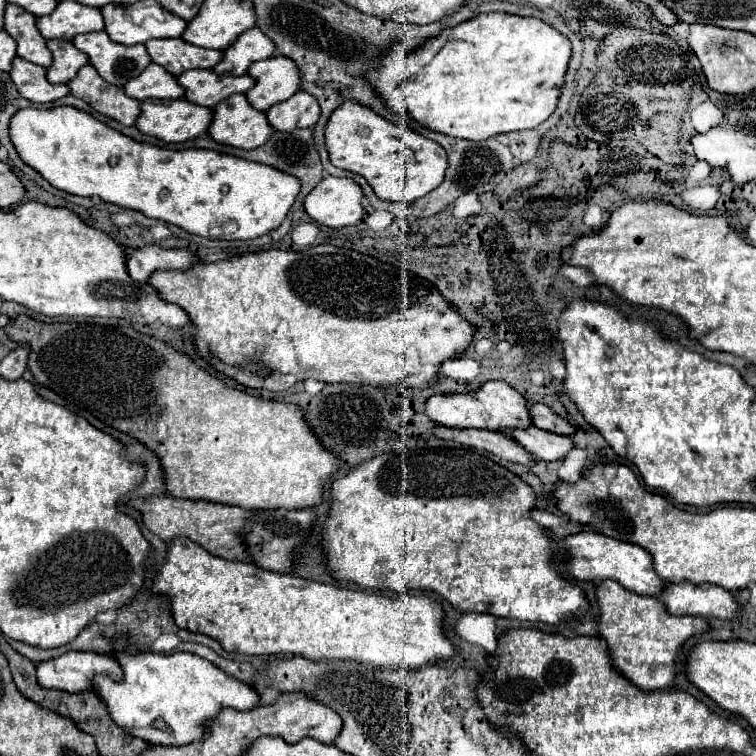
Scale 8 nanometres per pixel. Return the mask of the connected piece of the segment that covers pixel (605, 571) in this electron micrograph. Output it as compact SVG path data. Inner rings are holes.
M579 532L579 534L569 536L563 544L569 552L569 566L567 568L577 580L587 580L587 582L615 580L637 594L653 596L653 598L657 598L659 592L663 592L665 582L655 574L653 558L641 546L615 540L615 538L609 538L599 532Z

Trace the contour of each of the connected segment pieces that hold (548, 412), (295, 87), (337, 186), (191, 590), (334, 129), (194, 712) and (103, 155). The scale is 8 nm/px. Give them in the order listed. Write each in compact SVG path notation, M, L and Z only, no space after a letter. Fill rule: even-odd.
M535 404L531 406L531 414L533 414L533 426L539 426L543 430L549 432L557 432L557 434L567 434L573 436L575 434L575 426L571 426L567 420L563 420L561 416L557 416L549 406L545 404Z
M273 56L251 64L249 76L255 76L257 84L247 92L247 100L253 108L263 112L301 90L299 68L285 56Z
M327 176L305 198L305 212L329 228L353 226L365 214L363 198L363 190L355 180Z
M185 536L175 540L169 546L169 558L157 572L157 578L155 578L155 584L153 584L153 592L167 594L171 598L171 612L173 612L173 618L175 618L177 626L187 628L191 632L207 634L207 636L219 640L221 646L227 652L241 652L241 654L295 654L295 656L305 656L305 658L315 660L315 662L321 662L321 660L327 660L327 662L331 662L331 660L353 660L353 662L361 662L361 664L367 664L371 668L381 668L381 670L397 670L397 668L419 670L423 666L435 664L437 660L449 660L449 658L457 656L457 648L449 640L449 636L445 632L445 612L443 612L443 606L437 600L429 598L429 596L403 594L399 598L389 598L389 596L381 596L381 594L373 594L373 592L365 592L365 590L349 590L349 588L341 588L341 586L315 582L315 580L305 580L305 578L299 578L299 576L293 576L293 574L279 574L279 572L263 570L257 564L229 562L225 558L217 558L217 556L209 554L207 550L203 550L199 544L191 542Z
M347 100L333 112L325 130L325 142L331 152L331 162L337 168L363 176L381 200L411 204L435 190L443 182L449 166L447 154L437 142L385 120L357 100Z
M117 638L115 646L115 658L123 668L125 678L121 684L117 684L109 676L97 676L95 690L105 700L107 710L119 728L149 744L185 746L199 742L207 734L207 722L213 720L215 714L219 714L223 708L253 710L259 706L259 694L255 694L255 688L237 678L231 678L195 654L125 652L125 638Z
M73 106L19 110L11 120L11 138L15 148L19 148L19 156L23 158L23 162L35 168L55 188L75 196L99 196L103 202L139 210L149 218L175 224L185 232L199 236L209 236L211 226L223 226L227 222L237 224L237 232L231 234L231 240L251 240L265 236L281 226L301 192L301 180L287 172L279 172L277 168L215 150L167 150L151 144L141 144Z

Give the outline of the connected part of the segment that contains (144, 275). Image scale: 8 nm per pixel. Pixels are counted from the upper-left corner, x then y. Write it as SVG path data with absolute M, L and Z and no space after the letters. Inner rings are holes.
M145 246L129 250L127 270L135 282L147 282L153 272L159 270L187 270L193 268L199 260L189 250L165 250L159 246Z

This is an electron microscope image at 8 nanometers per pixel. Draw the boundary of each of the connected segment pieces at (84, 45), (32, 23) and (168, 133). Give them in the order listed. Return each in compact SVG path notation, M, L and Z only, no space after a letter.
M107 32L75 36L73 44L77 50L89 56L91 64L105 82L119 88L123 88L131 78L137 78L151 64L145 46L117 44L107 36Z
M7 4L5 8L5 30L17 42L17 54L33 64L49 68L53 64L47 40L37 30L37 16L23 10L21 6Z
M143 100L141 116L135 124L143 134L163 142L185 142L207 132L211 126L211 110L199 104L179 100Z

